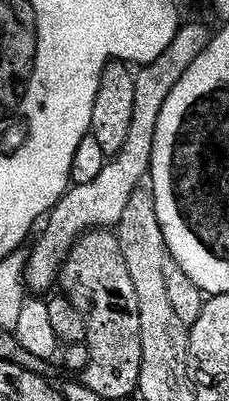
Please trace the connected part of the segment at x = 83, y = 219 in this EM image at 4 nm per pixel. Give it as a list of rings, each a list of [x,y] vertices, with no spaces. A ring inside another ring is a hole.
[[[181,24],[180,29],[174,35],[174,43],[154,59],[154,63],[143,66],[136,73],[136,86],[134,87],[134,115],[130,122],[130,135],[126,139],[122,151],[118,151],[116,157],[111,158],[108,165],[101,164],[97,168],[94,179],[90,183],[72,185],[63,199],[52,208],[46,218],[48,226],[44,234],[36,241],[36,246],[28,253],[28,266],[24,269],[24,284],[33,294],[44,295],[51,285],[57,284],[60,270],[64,268],[64,261],[68,253],[76,245],[76,242],[85,233],[93,229],[111,230],[120,222],[122,214],[126,212],[126,206],[130,204],[130,195],[141,188],[140,181],[149,176],[152,167],[152,152],[154,151],[154,135],[158,131],[158,115],[162,107],[166,107],[166,99],[170,99],[170,91],[190,71],[190,63],[206,51],[206,47],[212,42],[213,34],[208,33],[204,25]]]

